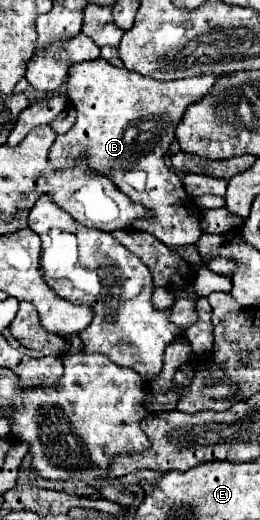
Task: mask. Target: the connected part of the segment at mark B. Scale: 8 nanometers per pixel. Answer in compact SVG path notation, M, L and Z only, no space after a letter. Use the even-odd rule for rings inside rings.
M96 58L92 62L84 64L74 64L68 70L68 98L70 104L76 108L76 124L64 134L58 136L58 140L50 148L50 164L54 164L56 170L72 168L80 158L86 160L88 166L96 170L96 174L108 176L116 188L120 188L132 202L142 204L152 212L150 218L140 218L132 222L134 230L148 232L156 236L162 244L168 248L178 248L178 246L188 246L194 244L202 230L200 230L200 210L190 204L186 198L182 180L166 166L164 156L170 148L170 142L174 140L174 128L182 120L186 108L194 102L198 102L208 90L214 86L216 76L194 76L194 78L184 78L184 80L172 80L172 82L158 82L148 76L130 72L126 68L116 68L110 62ZM134 172L144 172L144 182L136 184L132 178L136 176Z

